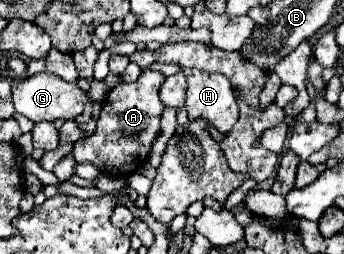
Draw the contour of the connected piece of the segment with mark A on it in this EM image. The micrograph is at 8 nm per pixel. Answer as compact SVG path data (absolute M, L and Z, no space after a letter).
M143 70L141 76L125 84L121 82L115 86L101 108L101 116L97 120L97 130L91 138L77 140L73 144L73 156L79 164L93 164L101 172L121 172L121 174L131 174L143 168L143 164L149 158L151 144L159 134L159 122L165 106L159 100L159 88L165 82L165 76L157 70Z

